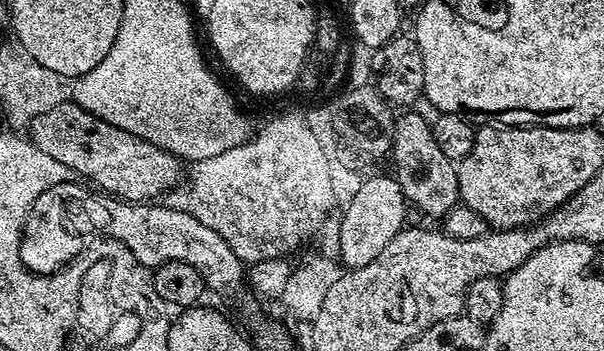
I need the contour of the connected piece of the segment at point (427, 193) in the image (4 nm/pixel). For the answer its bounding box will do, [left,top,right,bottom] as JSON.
[391,110,460,219]

